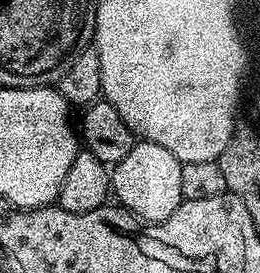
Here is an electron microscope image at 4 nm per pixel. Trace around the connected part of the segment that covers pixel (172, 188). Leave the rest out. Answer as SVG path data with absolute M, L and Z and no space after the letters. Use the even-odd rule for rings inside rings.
M138 139L133 145L131 154L123 158L112 169L111 192L116 203L126 213L134 212L141 222L160 222L166 220L180 206L181 187L179 174L182 163L163 146L155 146L155 142ZM129 211L129 212L128 212Z

